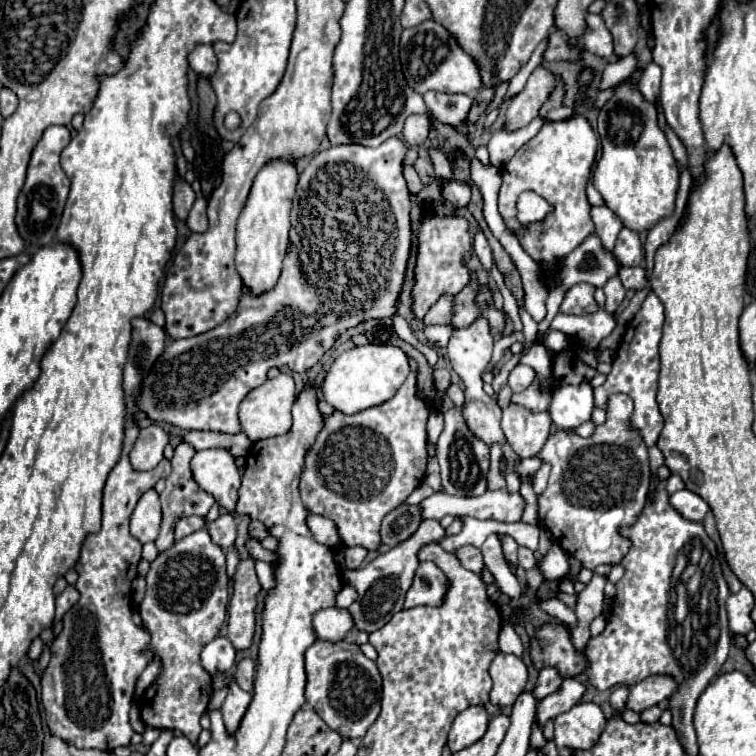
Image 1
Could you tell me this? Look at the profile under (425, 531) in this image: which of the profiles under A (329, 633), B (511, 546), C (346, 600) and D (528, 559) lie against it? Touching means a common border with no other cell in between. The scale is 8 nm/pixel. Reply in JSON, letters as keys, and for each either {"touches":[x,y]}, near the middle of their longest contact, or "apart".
{"A":{"touches":[352,618]},"B":"apart","C":{"touches":[356,593]},"D":"apart"}

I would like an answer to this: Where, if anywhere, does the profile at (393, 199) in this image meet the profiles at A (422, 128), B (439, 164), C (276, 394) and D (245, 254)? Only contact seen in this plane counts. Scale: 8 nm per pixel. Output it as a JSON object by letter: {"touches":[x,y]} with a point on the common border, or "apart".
{"A":{"touches":[404,141]},"B":"apart","C":{"touches":[242,402]},"D":{"touches":[287,249]}}

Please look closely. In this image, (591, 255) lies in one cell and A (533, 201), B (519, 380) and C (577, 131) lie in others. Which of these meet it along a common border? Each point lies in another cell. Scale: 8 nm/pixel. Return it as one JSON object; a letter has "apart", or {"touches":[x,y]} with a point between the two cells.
{"A":"apart","B":"apart","C":{"touches":[571,252]}}

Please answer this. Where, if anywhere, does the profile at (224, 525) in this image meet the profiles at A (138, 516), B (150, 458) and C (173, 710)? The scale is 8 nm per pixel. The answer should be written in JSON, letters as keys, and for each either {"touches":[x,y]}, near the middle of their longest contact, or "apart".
{"A":"apart","B":"apart","C":{"touches":[213,540]}}

